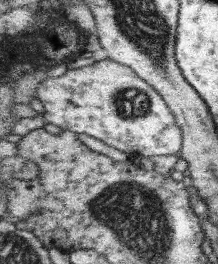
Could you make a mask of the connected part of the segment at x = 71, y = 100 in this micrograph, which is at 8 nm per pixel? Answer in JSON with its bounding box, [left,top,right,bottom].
[37,58,184,158]

